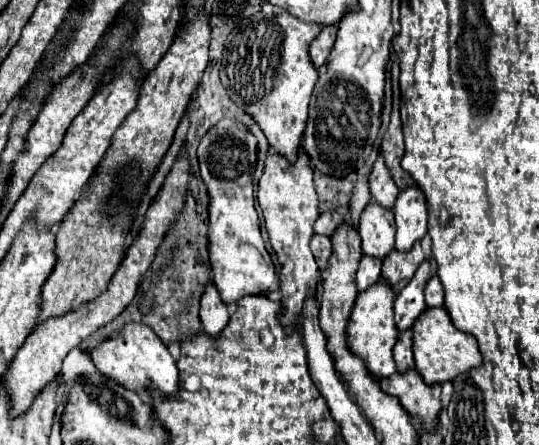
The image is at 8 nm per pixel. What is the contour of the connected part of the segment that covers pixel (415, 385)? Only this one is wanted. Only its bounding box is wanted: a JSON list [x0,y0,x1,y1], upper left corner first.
[379,370,441,428]

